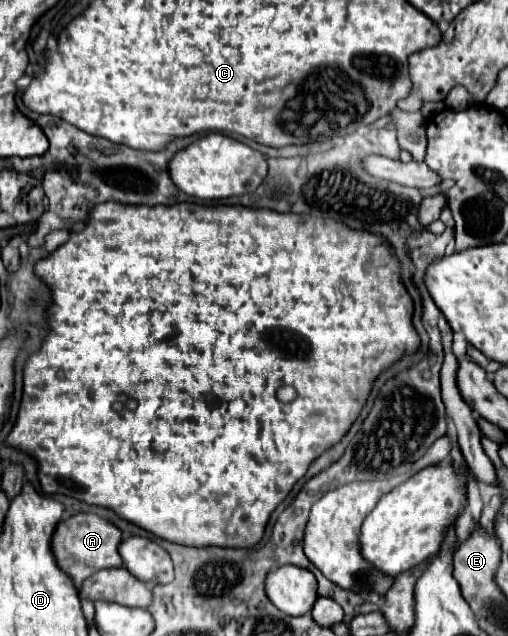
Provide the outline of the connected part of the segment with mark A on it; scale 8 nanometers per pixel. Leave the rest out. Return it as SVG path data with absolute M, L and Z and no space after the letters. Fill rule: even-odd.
M77 513L65 521L59 521L53 539L51 539L51 551L53 557L57 557L59 569L71 577L73 585L79 589L81 583L101 571L101 569L111 569L111 567L121 567L121 555L117 551L121 543L121 531L109 523L107 519L93 515L93 513Z

